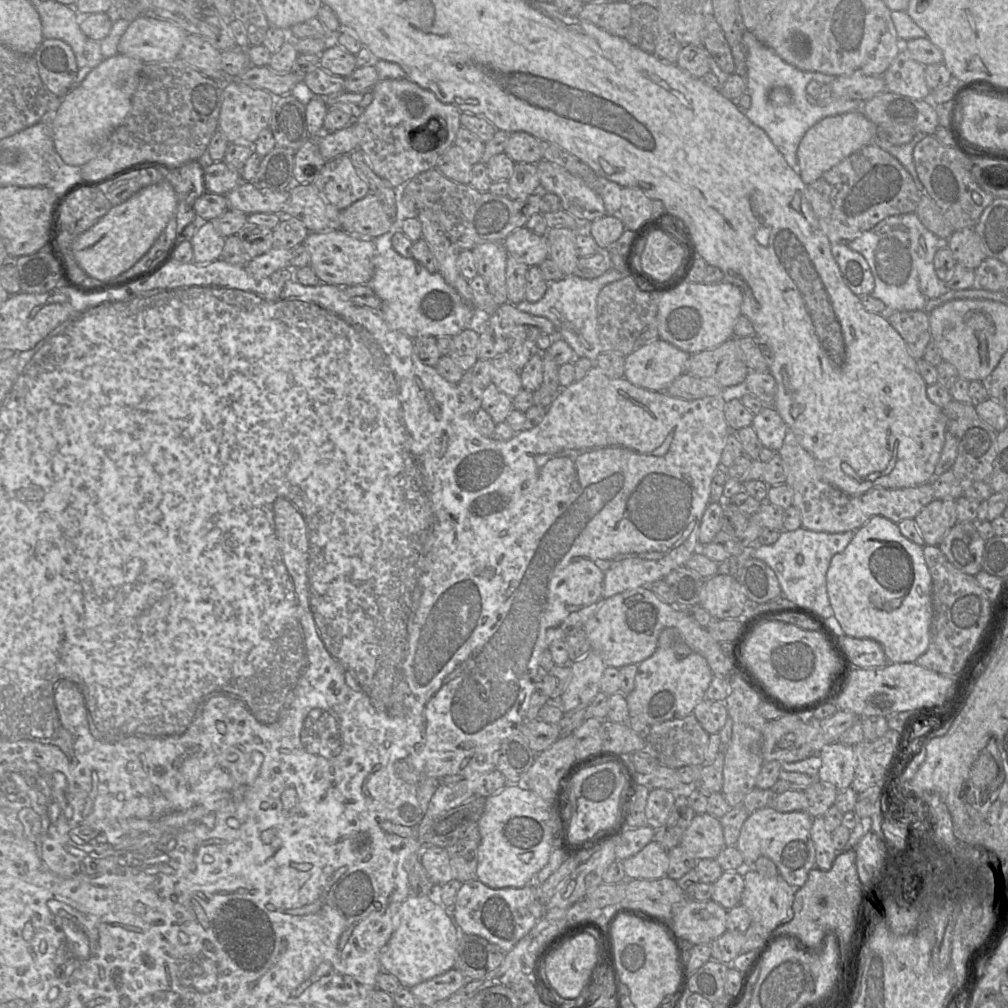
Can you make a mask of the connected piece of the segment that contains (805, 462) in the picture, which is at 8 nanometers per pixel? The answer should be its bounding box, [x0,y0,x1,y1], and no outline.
[778,431,934,533]

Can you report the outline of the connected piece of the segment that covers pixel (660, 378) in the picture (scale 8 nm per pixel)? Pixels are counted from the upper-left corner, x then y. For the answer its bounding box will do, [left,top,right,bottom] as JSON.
[624,339,690,392]

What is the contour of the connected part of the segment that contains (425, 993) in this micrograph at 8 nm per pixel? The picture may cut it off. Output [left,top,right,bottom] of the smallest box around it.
[410,968,466,1005]

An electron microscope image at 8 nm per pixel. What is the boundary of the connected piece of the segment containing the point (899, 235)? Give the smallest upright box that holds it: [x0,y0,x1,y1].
[847,212,948,312]

